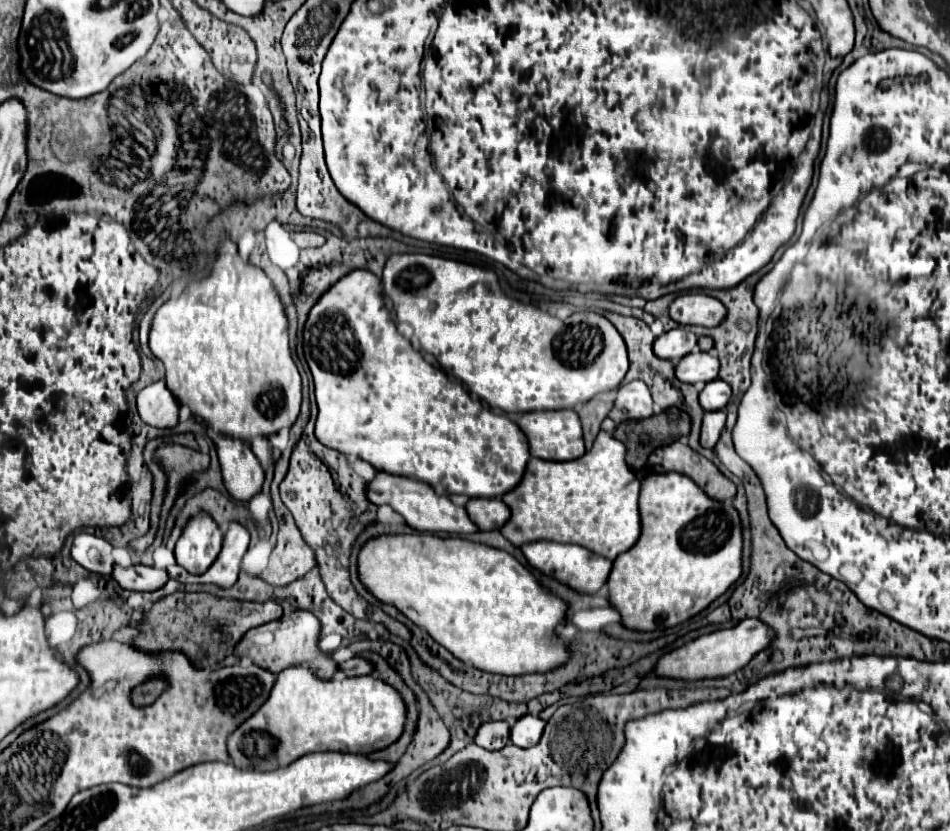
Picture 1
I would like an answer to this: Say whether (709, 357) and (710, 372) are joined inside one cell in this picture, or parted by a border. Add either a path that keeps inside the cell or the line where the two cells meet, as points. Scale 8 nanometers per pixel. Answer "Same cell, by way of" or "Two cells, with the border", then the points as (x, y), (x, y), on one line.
Same cell, by way of (706, 365)

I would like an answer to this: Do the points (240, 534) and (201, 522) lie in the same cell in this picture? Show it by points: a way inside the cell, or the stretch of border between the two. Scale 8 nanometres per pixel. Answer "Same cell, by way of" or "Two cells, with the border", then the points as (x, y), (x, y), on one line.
Two cells, with the border (177, 564), (191, 574), (203, 574), (203, 572), (206, 572), (211, 567), (211, 564), (215, 562), (221, 551), (224, 530)

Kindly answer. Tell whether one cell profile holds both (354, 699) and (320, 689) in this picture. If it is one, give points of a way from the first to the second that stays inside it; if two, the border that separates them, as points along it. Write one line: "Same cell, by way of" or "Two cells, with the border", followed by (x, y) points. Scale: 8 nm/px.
Same cell, by way of (337, 696)

